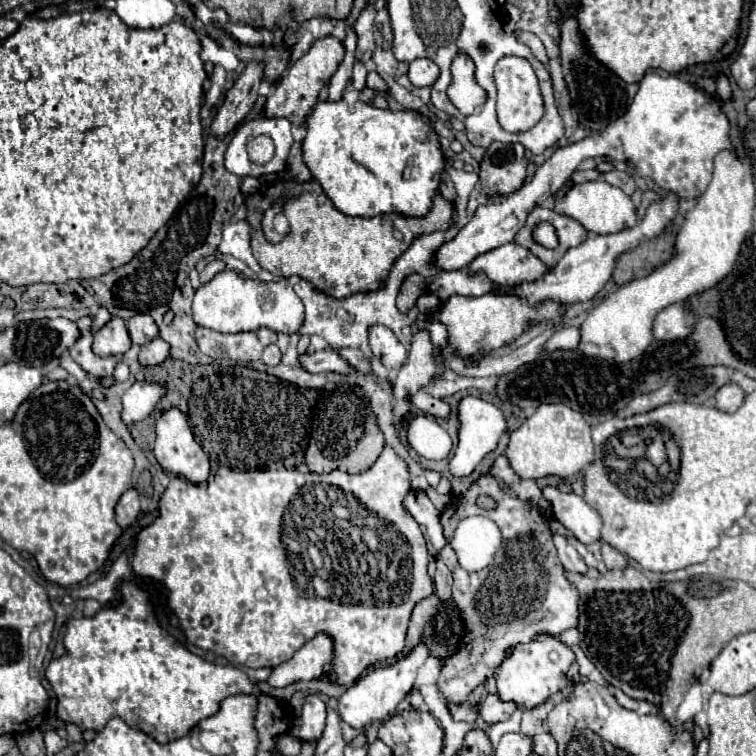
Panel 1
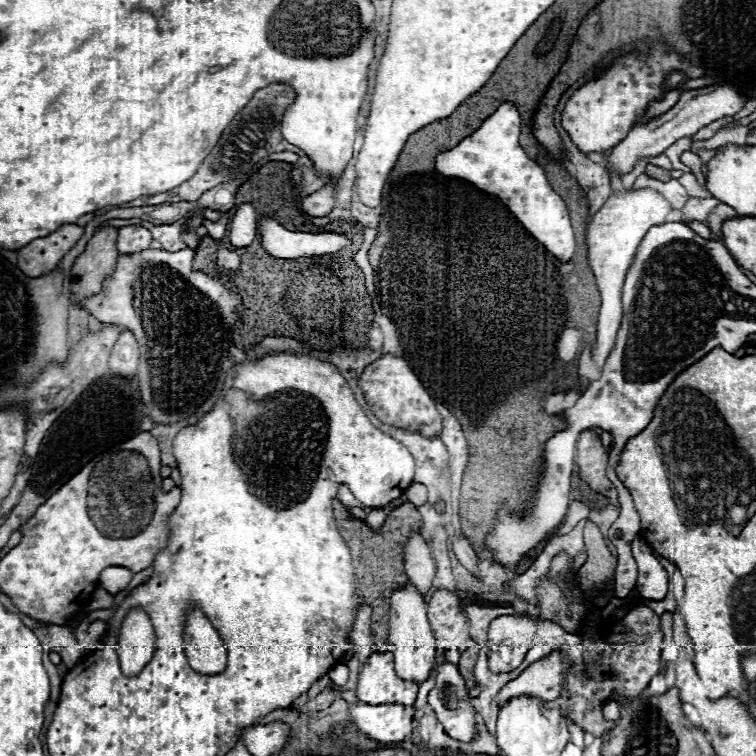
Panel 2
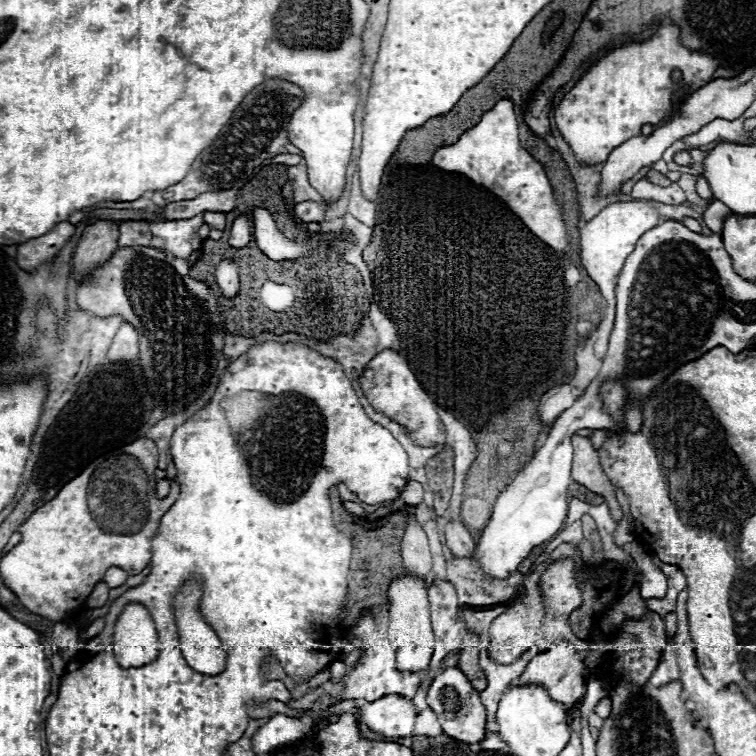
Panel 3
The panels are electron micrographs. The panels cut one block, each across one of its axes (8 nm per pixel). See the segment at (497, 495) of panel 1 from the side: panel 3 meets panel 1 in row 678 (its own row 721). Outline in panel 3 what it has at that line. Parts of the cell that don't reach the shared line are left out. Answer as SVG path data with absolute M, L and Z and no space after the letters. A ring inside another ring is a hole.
M444 668L434 678L434 682L428 690L426 702L438 714L438 720L444 728L444 734L448 734L450 738L462 740L466 744L476 744L486 736L486 732L488 732L488 728L486 728L486 710L480 704L478 692L470 686L468 678L458 668Z

